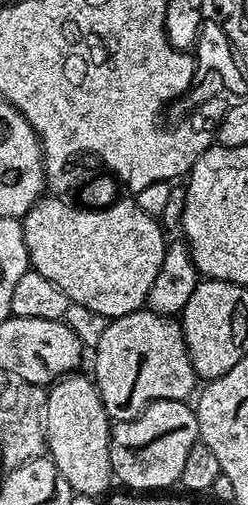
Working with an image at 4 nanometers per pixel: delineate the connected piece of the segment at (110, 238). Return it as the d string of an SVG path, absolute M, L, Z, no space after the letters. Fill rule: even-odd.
M43 197L37 199L32 209L22 216L24 245L30 267L38 271L40 277L48 277L56 289L70 298L75 308L83 307L94 315L103 315L103 320L119 319L133 311L143 310L148 289L152 289L152 281L156 281L156 272L160 269L160 261L164 261L168 246L161 222L155 216L144 213L144 209L140 209L134 201L117 201L110 207L94 210L83 205L75 206L62 199Z

